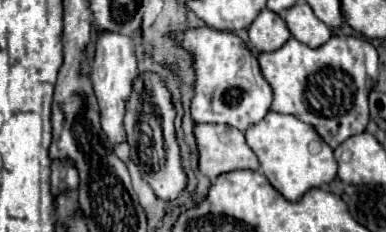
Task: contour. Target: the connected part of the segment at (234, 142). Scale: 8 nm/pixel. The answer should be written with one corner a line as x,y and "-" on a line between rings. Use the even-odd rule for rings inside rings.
195,124
193,134
199,148
199,172
209,180
239,168
259,168
257,156
247,146
243,132
235,130
233,126

